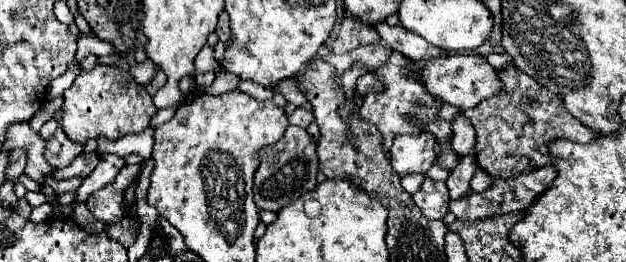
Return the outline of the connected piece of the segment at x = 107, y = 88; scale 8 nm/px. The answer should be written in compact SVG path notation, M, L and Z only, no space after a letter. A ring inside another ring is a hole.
M96 64L90 72L82 70L72 86L62 94L62 122L60 128L66 136L78 144L86 144L88 138L98 140L100 136L108 140L118 140L126 134L138 134L148 128L152 116L156 114L156 106L152 104L152 96L148 90L132 78L130 72L124 72L116 66Z

